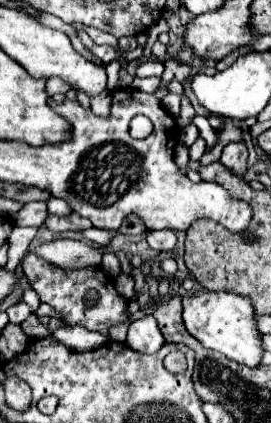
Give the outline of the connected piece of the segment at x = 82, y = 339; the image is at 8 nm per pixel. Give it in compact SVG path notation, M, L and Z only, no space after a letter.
M62 326L54 332L54 338L58 338L64 346L68 346L72 350L78 350L78 352L98 348L106 342L106 336L102 336L100 332L84 330L80 326Z

